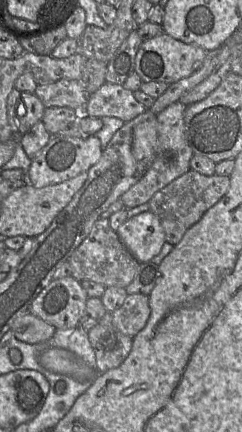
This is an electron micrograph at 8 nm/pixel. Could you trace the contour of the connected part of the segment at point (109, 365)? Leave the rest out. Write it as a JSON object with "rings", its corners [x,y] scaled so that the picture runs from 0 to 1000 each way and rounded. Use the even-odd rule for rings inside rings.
{"rings":[[[455,725],[364,766],[393,815],[397,859],[426,863],[496,847],[533,822],[550,782],[488,766],[459,750]]]}

